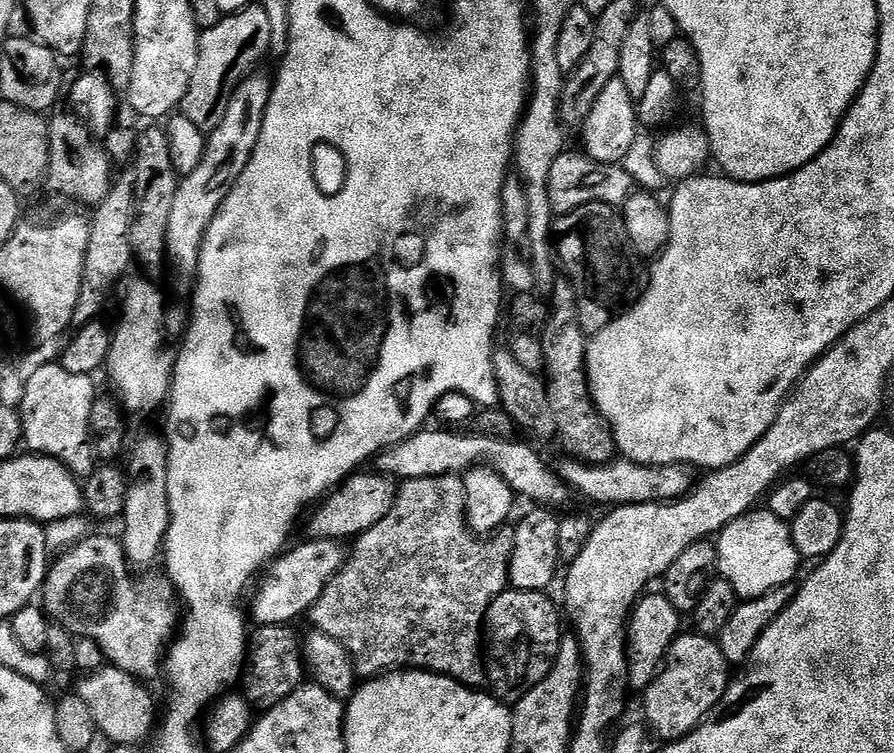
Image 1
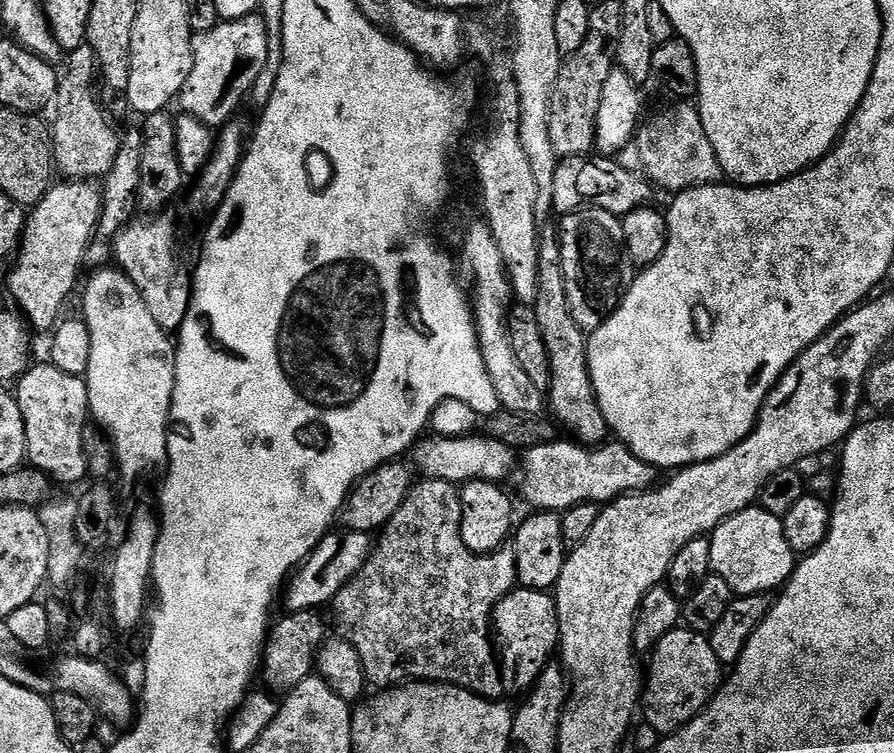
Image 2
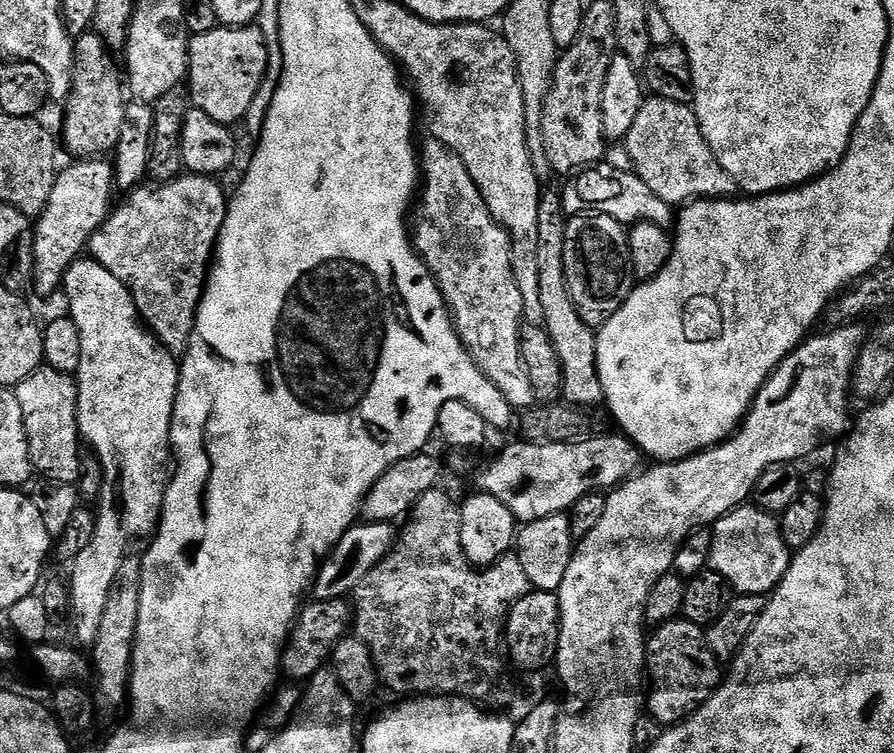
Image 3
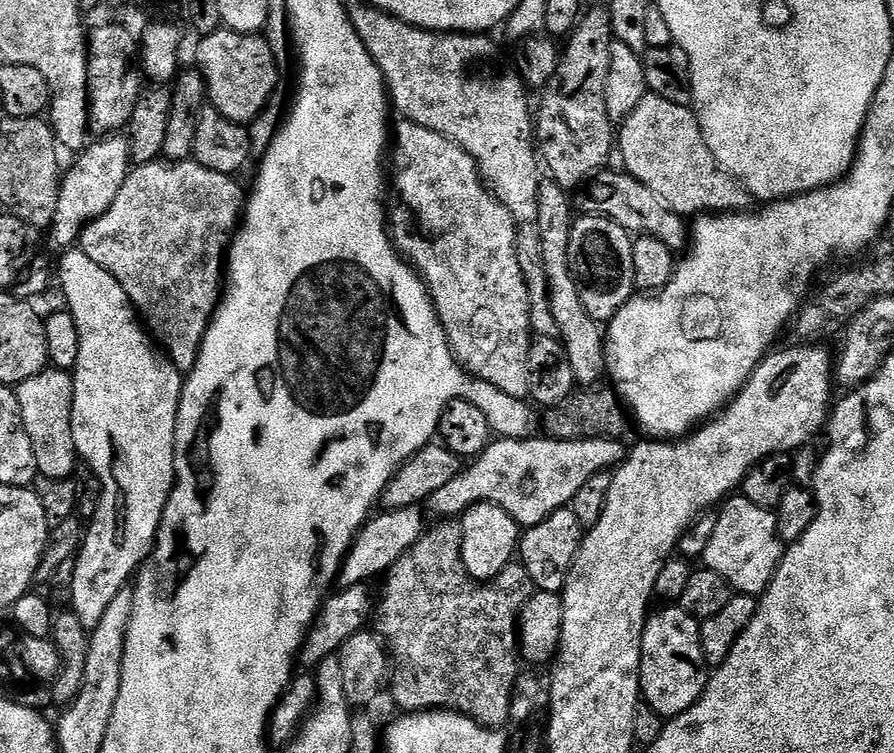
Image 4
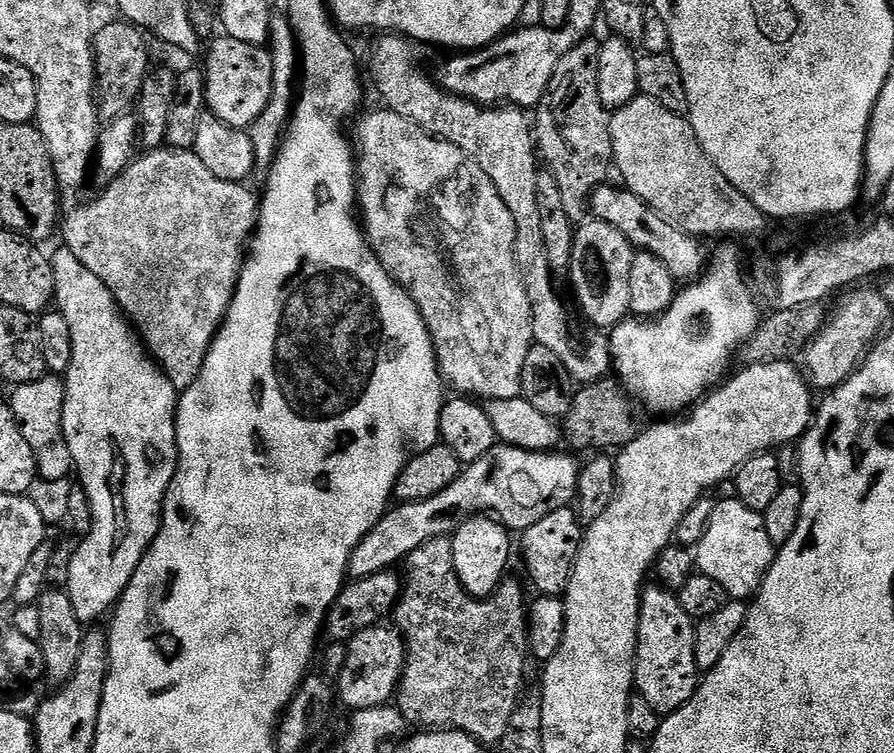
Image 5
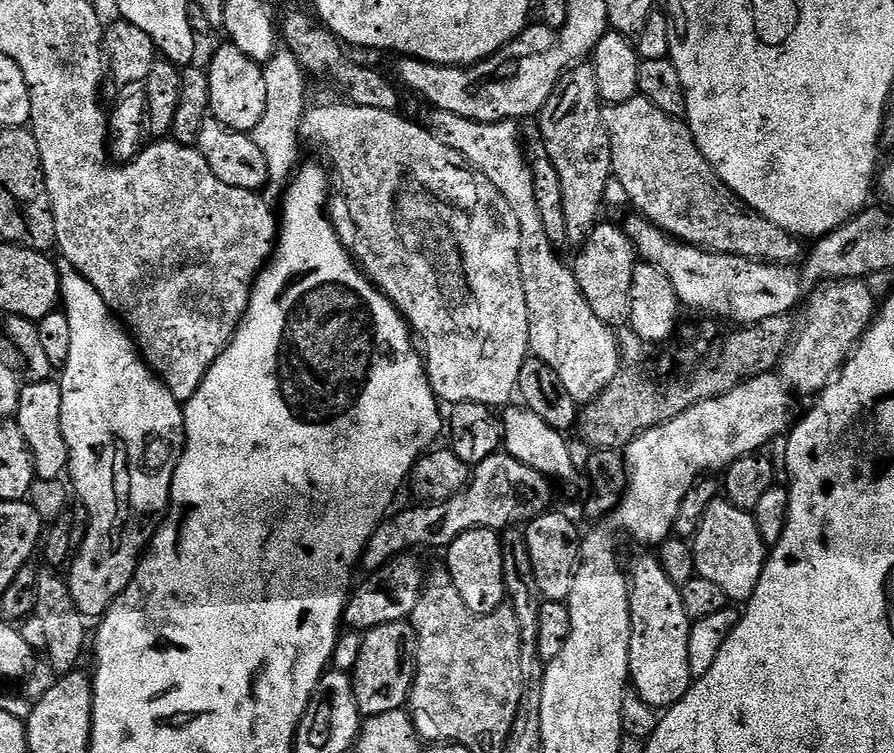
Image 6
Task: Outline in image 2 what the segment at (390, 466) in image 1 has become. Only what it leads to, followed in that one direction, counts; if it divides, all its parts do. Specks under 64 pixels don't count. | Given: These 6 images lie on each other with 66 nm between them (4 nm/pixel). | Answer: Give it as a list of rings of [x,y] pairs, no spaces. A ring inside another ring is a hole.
[[[473,434],[462,438],[433,435],[431,439],[421,439],[414,448],[415,471],[421,477],[430,480],[445,480],[457,486],[463,486],[475,480],[500,484],[511,478],[512,467],[515,464],[517,467],[518,464],[518,456],[513,448],[506,446],[506,442],[498,442],[487,434]]]

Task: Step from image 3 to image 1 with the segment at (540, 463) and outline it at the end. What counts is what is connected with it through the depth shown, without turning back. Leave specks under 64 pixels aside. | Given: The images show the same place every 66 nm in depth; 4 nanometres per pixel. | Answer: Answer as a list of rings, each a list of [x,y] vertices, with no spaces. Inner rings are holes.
[[[617,458],[608,464],[594,466],[580,460],[561,459],[558,475],[573,493],[585,496],[596,504],[619,506],[621,504],[658,504],[679,500],[694,487],[693,469],[682,464],[639,464],[633,460]]]

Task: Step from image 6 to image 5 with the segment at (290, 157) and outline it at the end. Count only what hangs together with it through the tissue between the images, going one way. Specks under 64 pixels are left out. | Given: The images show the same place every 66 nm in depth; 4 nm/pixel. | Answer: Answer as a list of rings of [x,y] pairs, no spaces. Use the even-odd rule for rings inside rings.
[[[273,11],[268,27],[268,42],[266,45],[272,53],[272,93],[266,110],[247,129],[250,142],[254,142],[254,154],[261,165],[271,165],[280,150],[280,141],[288,127],[290,117],[294,112],[294,85],[298,80],[298,45],[292,24],[283,11]]]

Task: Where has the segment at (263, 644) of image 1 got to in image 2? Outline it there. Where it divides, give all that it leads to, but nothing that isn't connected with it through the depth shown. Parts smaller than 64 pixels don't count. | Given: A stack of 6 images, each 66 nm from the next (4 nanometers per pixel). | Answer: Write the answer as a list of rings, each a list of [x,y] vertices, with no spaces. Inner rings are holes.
[[[315,608],[288,612],[280,621],[275,621],[271,629],[267,645],[262,657],[262,680],[269,684],[267,687],[276,694],[292,692],[306,678],[313,675],[316,666],[316,653],[329,639],[328,624],[324,621],[323,611]]]

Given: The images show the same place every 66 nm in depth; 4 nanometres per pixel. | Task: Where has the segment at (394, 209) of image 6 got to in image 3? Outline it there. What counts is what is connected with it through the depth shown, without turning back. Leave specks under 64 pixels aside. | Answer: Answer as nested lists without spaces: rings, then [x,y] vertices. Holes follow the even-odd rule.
[[[428,138],[425,141],[422,144],[423,188],[410,216],[412,246],[439,284],[444,303],[452,313],[452,323],[464,347],[472,355],[472,361],[484,371],[484,376],[490,378],[490,382],[494,382],[494,386],[498,386],[498,390],[502,390],[506,402],[510,402],[514,410],[527,410],[537,403],[537,398],[520,353],[524,307],[522,290],[518,290],[512,269],[512,238],[490,214],[478,186],[474,186],[474,178],[470,178],[470,170],[462,166],[462,158],[458,158],[458,154],[451,152],[438,140]]]

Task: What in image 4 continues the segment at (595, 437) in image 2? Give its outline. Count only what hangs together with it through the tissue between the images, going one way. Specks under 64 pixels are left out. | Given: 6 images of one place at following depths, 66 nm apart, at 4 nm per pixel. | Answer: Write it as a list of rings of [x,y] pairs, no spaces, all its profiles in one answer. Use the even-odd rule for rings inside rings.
[[[551,178],[541,179],[538,186],[538,238],[542,246],[542,266],[546,274],[546,282],[548,283],[548,301],[550,302],[550,314],[554,314],[554,322],[558,339],[564,345],[564,353],[570,364],[570,370],[573,371],[577,385],[580,386],[596,386],[601,383],[602,377],[605,375],[604,367],[604,341],[606,339],[605,329],[602,327],[601,321],[594,319],[582,302],[582,298],[578,294],[578,286],[576,279],[572,276],[570,270],[570,230],[574,219],[574,200],[571,200],[569,189],[558,186],[558,182],[554,182]]]

